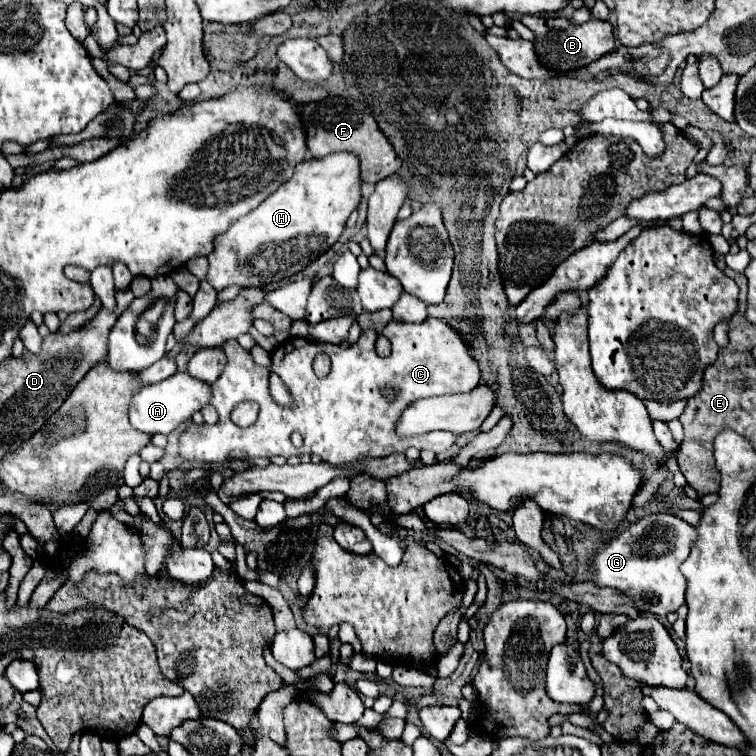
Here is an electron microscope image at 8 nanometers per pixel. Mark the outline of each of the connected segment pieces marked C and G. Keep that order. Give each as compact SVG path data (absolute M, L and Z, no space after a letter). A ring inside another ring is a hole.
M428 318L422 324L404 324L404 322L388 322L384 326L384 336L392 342L392 354L388 358L380 358L374 350L374 330L362 330L360 340L354 346L342 348L336 344L320 344L320 342L308 342L306 338L290 338L288 342L280 344L270 360L270 366L260 366L252 360L250 352L240 348L236 340L228 340L222 344L222 350L226 354L226 366L218 380L212 384L212 400L210 404L218 412L218 424L208 426L202 424L200 428L196 424L190 424L178 440L178 454L184 460L204 460L204 462L224 462L228 460L246 460L246 458L272 458L272 456L302 456L302 454L318 454L328 464L344 464L358 458L384 458L394 452L404 452L410 446L418 450L430 450L437 455L450 450L456 440L456 435L448 431L432 431L416 438L410 438L406 442L400 442L394 436L394 420L400 418L402 410L412 404L418 398L430 398L430 396L442 396L442 394L460 394L470 392L480 382L480 368L472 360L462 336L452 330L446 322L438 318ZM320 346L324 346L324 352L332 360L332 370L326 378L318 378L312 370L312 360L320 352ZM268 374L278 374L282 382L290 388L294 396L292 408L278 406L270 392L268 392ZM240 400L254 400L260 404L258 420L248 428L238 428L230 414L236 408ZM298 430L304 434L304 446L296 448L290 442L290 432Z
M650 514L644 516L642 520L630 524L618 534L612 534L606 542L600 542L596 552L588 560L588 570L586 578L596 584L598 588L614 588L622 592L624 596L634 600L634 606L640 612L650 612L656 616L666 616L668 612L676 612L680 606L686 604L686 578L680 572L680 564L688 558L690 554L690 544L694 542L694 528L682 522L680 518L672 514Z

